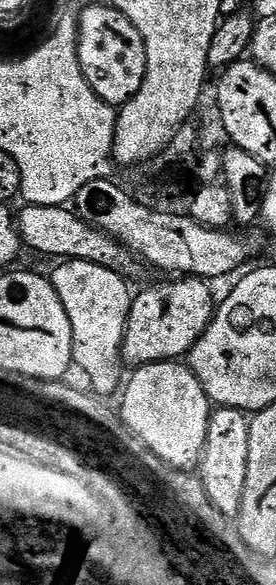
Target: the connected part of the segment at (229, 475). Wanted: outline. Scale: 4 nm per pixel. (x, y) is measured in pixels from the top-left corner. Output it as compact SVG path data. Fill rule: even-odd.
M215 407L210 414L206 441L202 447L200 479L212 506L229 518L237 517L240 498L244 492L244 478L248 478L248 434L250 420L247 413L235 408Z

